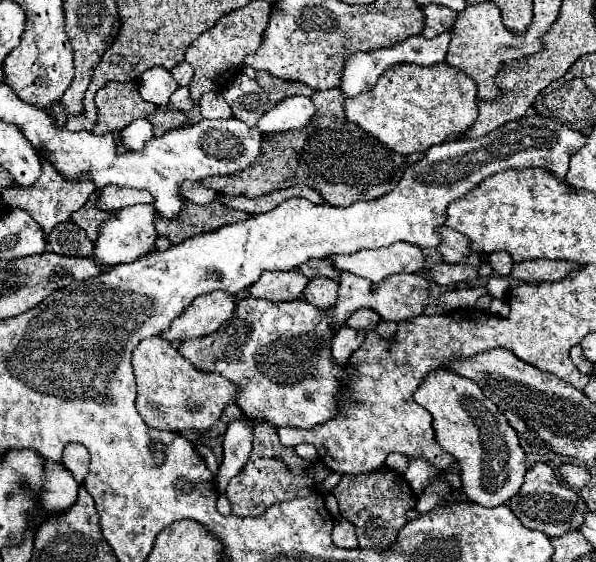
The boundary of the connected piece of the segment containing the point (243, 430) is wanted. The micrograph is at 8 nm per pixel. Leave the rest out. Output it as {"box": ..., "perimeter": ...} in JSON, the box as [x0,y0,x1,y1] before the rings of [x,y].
{"box":[217,421,253,491],"perimeter":[[[235,421],[227,427],[223,439],[223,461],[217,473],[219,491],[225,491],[227,481],[237,473],[241,473],[243,465],[247,465],[251,455],[251,441],[253,441],[253,431],[243,421]]]}

